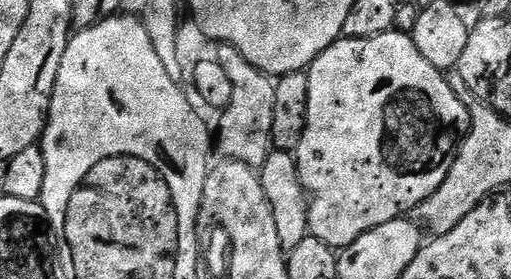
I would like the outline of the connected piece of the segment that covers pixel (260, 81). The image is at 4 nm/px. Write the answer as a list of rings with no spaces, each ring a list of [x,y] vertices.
[[[230,44],[219,46],[220,66],[228,74],[232,81],[232,102],[221,109],[218,120],[218,132],[216,128],[216,148],[222,151],[221,155],[228,160],[244,163],[250,168],[260,170],[264,162],[268,162],[270,153],[275,151],[272,138],[272,113],[276,111],[276,80],[267,72],[262,72],[240,50],[236,50]]]

